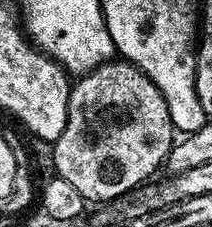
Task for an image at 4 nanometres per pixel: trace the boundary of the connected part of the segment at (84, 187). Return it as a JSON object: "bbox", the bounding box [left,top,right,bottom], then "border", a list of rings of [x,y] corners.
{"bbox":[52,59,175,203],"border":[[[111,59],[98,65],[90,73],[81,74],[71,84],[68,119],[64,123],[64,131],[52,145],[53,172],[68,179],[68,183],[72,183],[72,187],[76,187],[76,191],[80,191],[80,195],[88,203],[114,201],[117,197],[125,198],[133,194],[139,187],[147,184],[155,176],[153,173],[163,168],[175,140],[172,115],[168,115],[168,103],[164,101],[160,87],[156,87],[156,83],[131,61]]]}

